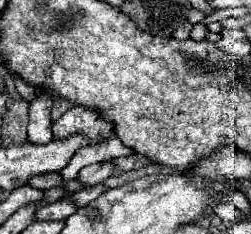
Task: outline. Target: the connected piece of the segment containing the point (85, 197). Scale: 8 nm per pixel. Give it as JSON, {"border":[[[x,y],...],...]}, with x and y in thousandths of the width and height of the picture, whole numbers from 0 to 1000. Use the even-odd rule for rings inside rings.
{"border":[[[390,786],[390,795],[367,795],[359,812],[335,812],[335,821],[303,821],[303,829],[279,829],[271,846],[279,846],[279,855],[303,855],[311,889],[327,889],[327,880],[359,872],[367,855],[382,855],[382,846],[398,838],[398,821],[414,821],[414,812],[422,812],[422,803],[414,803],[414,786]]]}

